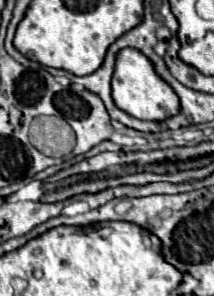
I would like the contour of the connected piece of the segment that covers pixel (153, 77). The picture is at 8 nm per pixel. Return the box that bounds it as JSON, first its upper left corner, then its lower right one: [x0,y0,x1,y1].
[111,49,181,123]

